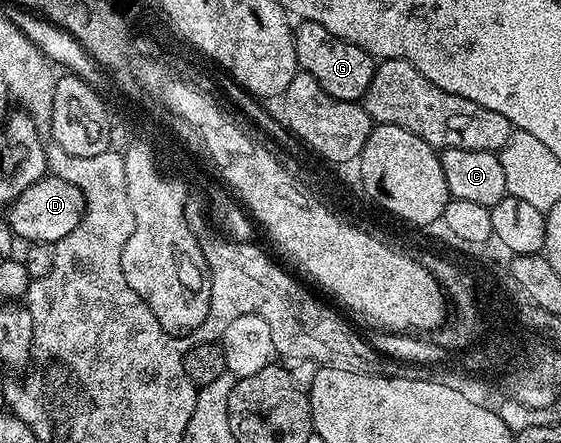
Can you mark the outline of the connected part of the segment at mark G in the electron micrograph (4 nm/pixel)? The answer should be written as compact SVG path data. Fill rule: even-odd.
M300 20L295 25L294 50L299 71L310 74L326 94L339 100L363 101L377 66L369 52L330 34L326 26L318 26L318 22L313 20Z

